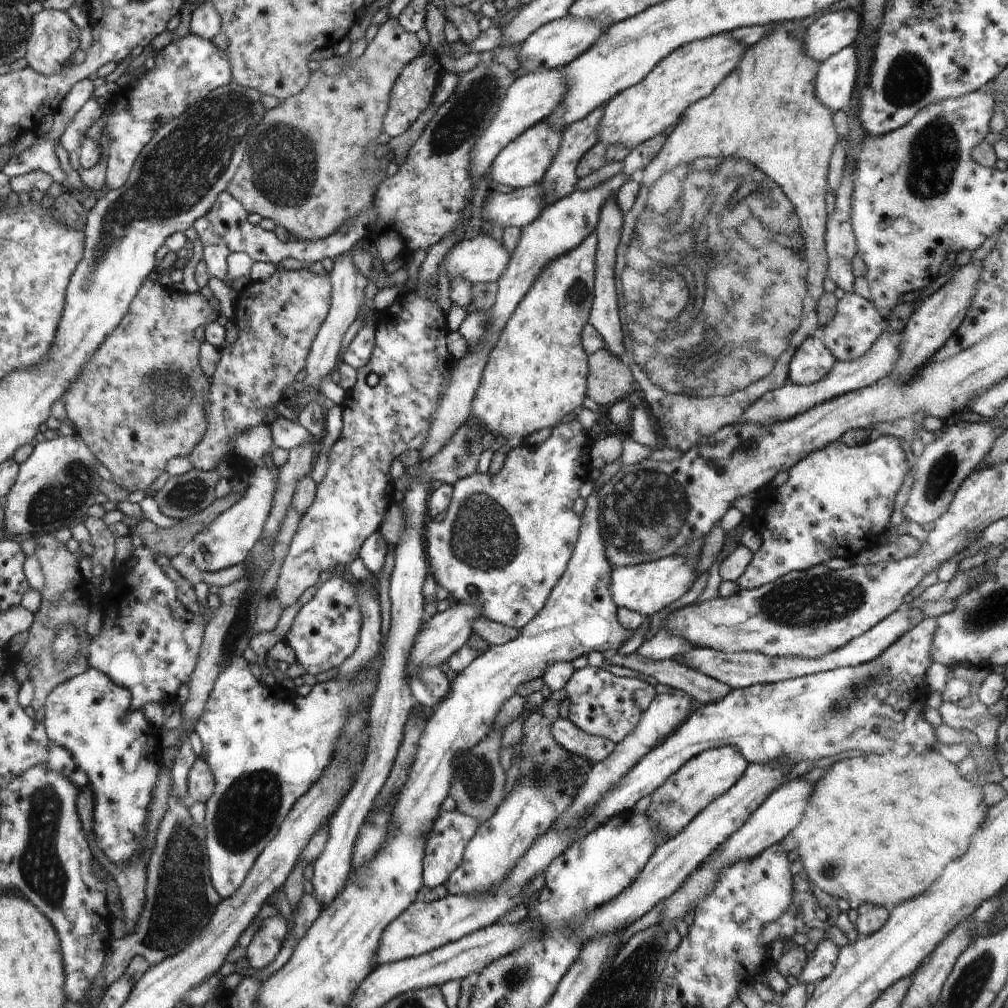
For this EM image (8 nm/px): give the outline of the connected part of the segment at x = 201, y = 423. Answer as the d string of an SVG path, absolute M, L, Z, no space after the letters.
M152 277L149 281L146 281L138 289L137 296L133 298L133 302L129 306L129 312L125 314L125 317L122 318L117 328L105 338L104 344L93 354L91 361L85 368L85 372L81 374L81 377L77 381L73 382L73 385L63 398L67 417L74 424L76 435L84 440L84 444L89 447L94 456L106 466L108 472L110 472L110 476L112 476L111 480L119 487L124 487L126 490L131 491L146 490L165 471L168 467L168 462L172 458L190 455L207 432L208 422L204 406L206 396L208 396L211 388L211 380L204 374L201 364L198 364L200 342L196 342L196 338L194 338L194 330L198 326L204 326L204 324L216 321L221 315L220 310L215 311L208 301L208 299L205 299L200 294L200 290L196 293L177 292L172 286L164 288L164 285L160 284L160 280L157 280L156 277Z

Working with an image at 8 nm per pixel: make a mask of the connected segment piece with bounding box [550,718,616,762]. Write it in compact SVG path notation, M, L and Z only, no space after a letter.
M556 719L550 728L553 739L572 754L591 762L604 760L615 748L614 741L581 731L570 719Z

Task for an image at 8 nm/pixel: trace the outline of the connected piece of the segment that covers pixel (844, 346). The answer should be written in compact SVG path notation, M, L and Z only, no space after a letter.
M846 293L839 300L833 319L823 326L819 337L838 361L851 361L864 356L888 326L887 318L868 299L857 293Z

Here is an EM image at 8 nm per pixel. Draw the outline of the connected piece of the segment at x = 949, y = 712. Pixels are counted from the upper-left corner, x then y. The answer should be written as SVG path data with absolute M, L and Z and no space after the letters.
M973 689L970 696L973 703L969 708L961 708L956 703L942 701L938 708L942 722L955 729L966 729L974 733L979 744L985 749L995 750L996 728L999 722L987 718L987 706L983 705L975 696L976 689Z

